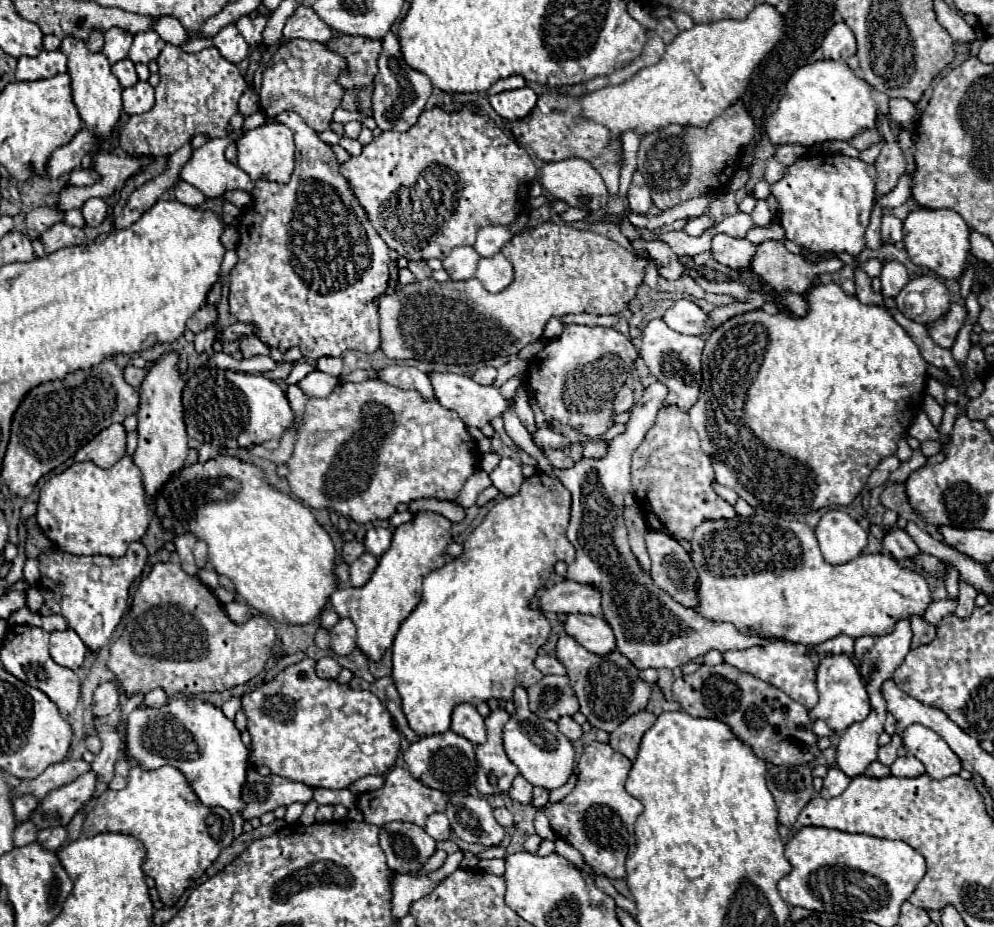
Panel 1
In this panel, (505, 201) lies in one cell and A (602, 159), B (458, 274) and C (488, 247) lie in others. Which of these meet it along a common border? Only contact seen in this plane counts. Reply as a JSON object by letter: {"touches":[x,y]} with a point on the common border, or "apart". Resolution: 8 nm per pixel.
{"A":{"touches":[519,143]},"B":{"touches":[454,248]},"C":{"touches":[487,226]}}

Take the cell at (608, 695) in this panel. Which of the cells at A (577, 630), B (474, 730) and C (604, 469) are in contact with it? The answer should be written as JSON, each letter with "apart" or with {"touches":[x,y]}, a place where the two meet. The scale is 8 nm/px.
{"A":{"touches":[586,648]},"B":"apart","C":{"touches":[628,659]}}

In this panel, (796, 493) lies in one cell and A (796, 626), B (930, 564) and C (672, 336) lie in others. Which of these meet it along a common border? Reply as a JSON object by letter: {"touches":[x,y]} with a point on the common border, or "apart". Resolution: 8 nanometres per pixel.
{"A":{"touches":[767,511]},"B":"apart","C":{"touches":[701,375]}}

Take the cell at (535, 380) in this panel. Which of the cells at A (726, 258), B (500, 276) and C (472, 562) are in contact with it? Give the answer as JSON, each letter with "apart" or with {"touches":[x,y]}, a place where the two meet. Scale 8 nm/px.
{"A":"apart","B":"apart","C":"apart"}

